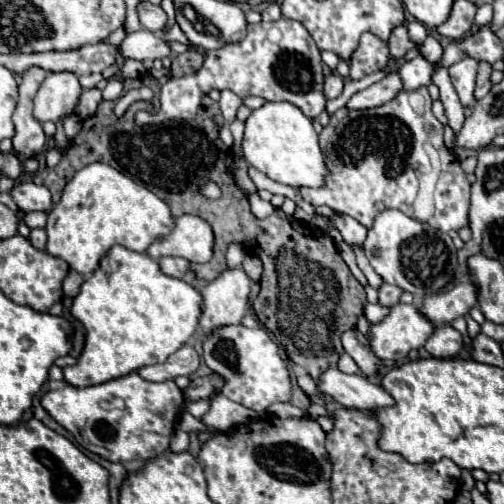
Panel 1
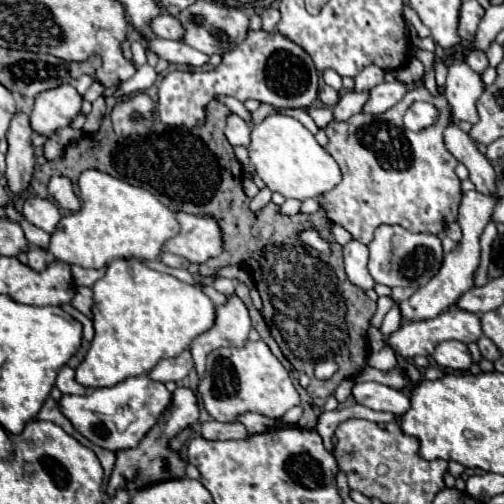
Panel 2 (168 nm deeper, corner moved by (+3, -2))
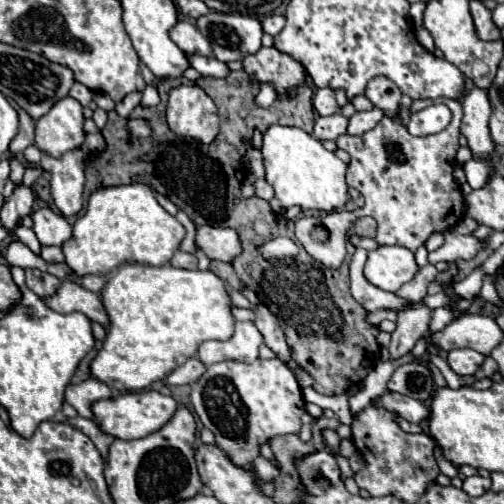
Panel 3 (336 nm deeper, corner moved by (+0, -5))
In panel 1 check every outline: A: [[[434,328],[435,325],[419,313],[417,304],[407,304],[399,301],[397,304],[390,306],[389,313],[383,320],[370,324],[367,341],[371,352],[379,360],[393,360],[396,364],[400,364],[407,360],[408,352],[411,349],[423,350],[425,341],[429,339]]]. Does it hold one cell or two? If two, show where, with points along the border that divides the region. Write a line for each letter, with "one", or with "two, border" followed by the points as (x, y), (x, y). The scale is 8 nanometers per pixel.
A: one

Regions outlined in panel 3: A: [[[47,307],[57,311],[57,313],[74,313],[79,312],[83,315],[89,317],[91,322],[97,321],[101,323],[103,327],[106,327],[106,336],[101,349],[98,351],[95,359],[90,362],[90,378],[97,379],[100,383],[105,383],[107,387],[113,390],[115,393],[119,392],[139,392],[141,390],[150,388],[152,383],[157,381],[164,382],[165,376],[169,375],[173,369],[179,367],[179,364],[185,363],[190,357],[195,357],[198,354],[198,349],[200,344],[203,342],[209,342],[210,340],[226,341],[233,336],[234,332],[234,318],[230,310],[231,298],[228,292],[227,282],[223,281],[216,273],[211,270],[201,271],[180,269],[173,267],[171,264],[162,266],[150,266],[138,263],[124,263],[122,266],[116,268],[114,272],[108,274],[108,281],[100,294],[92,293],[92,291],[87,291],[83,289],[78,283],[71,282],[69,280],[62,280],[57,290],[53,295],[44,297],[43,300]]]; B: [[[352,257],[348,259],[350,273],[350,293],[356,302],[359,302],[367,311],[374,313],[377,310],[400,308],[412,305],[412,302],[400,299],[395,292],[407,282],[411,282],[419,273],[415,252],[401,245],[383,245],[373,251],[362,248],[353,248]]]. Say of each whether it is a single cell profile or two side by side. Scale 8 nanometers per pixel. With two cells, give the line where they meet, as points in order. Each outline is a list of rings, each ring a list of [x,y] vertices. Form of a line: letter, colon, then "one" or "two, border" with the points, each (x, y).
A: two, border (100, 293), (103, 309), (108, 318), (107, 328)
B: two, border (368, 251), (363, 265), (364, 276), (376, 286), (394, 292)

